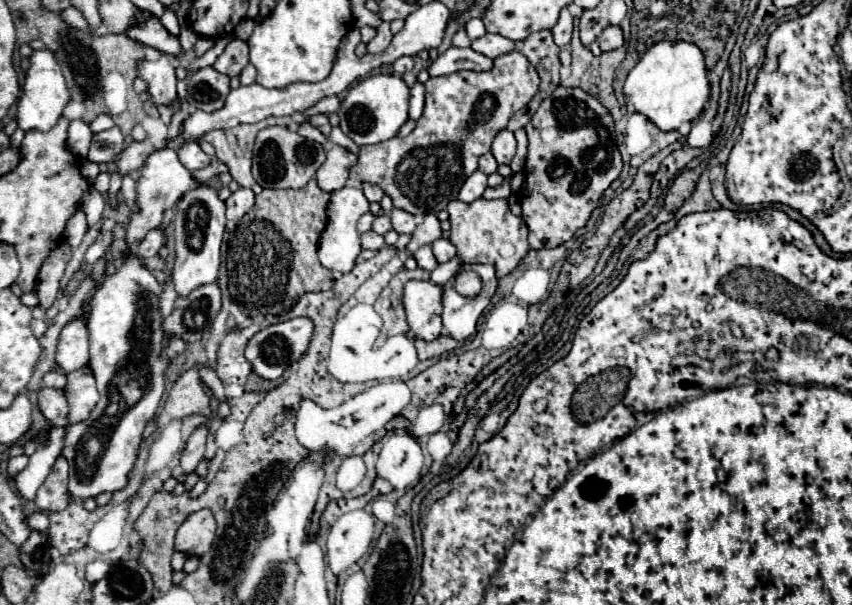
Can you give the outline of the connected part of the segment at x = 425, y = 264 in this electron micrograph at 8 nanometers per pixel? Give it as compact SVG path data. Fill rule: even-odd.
M427 244L427 246L421 246L415 254L413 254L413 258L417 260L417 264L419 264L419 268L425 268L425 270L433 270L435 266L437 266L437 260L433 258L433 250L431 250L431 246Z

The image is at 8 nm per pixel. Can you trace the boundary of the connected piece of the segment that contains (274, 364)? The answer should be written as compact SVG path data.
M291 318L291 320L279 322L279 324L271 324L271 326L259 330L247 342L245 358L249 360L249 364L253 366L253 372L257 376L261 376L265 380L277 380L291 362L299 360L305 354L311 334L313 334L313 324L307 318Z

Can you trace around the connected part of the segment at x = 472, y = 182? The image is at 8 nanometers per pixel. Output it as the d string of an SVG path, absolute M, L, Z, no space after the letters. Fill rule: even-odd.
M475 170L475 172L465 180L465 184L463 184L463 188L461 188L461 192L459 192L457 198L459 198L461 202L473 202L473 200L481 198L481 194L483 194L485 188L487 188L487 176L485 176L483 172Z

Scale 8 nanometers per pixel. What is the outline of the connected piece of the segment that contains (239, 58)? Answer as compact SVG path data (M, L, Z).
M233 38L229 42L229 46L225 48L225 52L217 58L217 62L213 64L213 68L229 78L239 76L243 72L243 68L249 64L249 50L247 44L243 40Z

